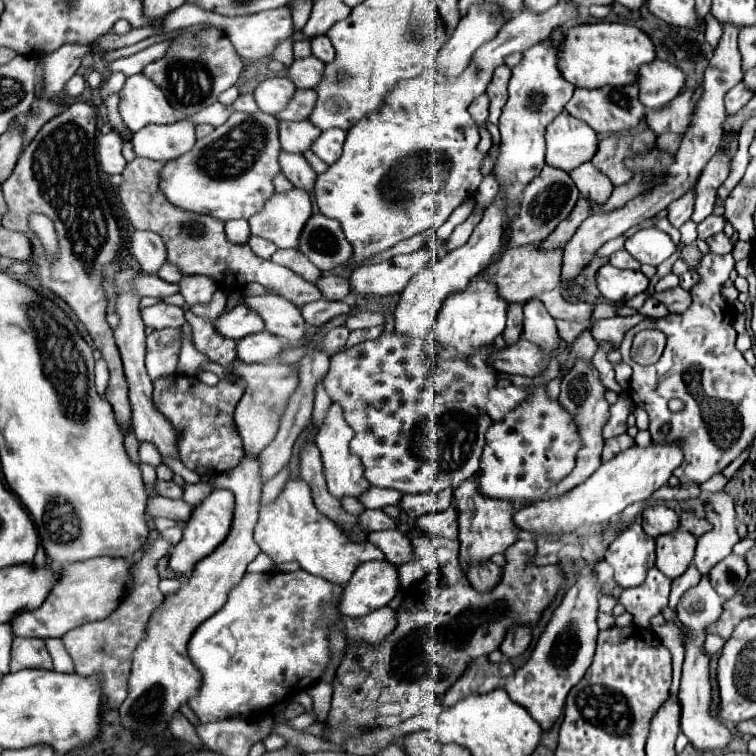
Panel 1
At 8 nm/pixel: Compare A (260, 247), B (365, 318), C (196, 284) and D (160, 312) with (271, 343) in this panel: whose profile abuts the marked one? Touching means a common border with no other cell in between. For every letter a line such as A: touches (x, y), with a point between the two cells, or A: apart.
A: apart
B: apart
C: apart
D: apart

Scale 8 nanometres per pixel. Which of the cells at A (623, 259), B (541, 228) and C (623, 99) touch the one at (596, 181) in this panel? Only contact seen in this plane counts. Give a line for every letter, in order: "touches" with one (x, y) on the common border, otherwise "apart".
A: apart
B: touches (575, 183)
C: apart

